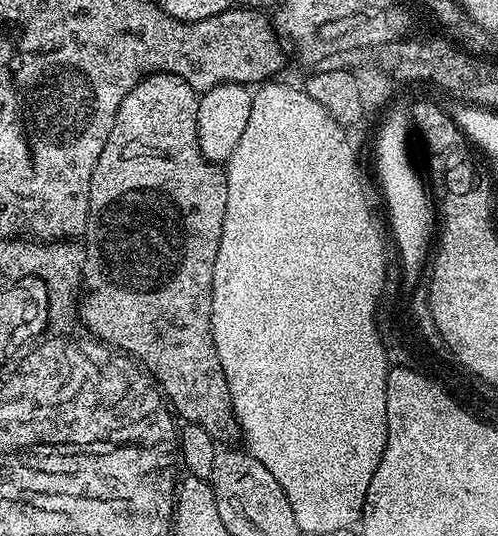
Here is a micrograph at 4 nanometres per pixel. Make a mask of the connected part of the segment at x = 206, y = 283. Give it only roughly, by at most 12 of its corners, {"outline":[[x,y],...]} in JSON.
{"outline":[[171,73],[120,103],[90,188],[81,324],[215,442],[228,207]]}

